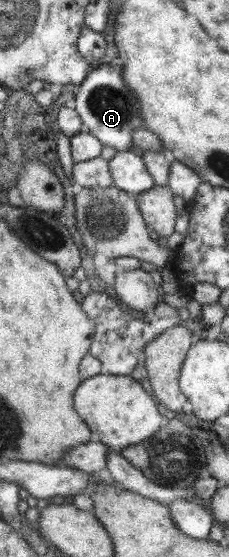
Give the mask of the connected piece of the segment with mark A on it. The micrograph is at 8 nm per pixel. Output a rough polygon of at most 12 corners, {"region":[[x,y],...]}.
{"region":[[99,64],[75,89],[87,131],[117,152],[143,125],[119,67]]}

